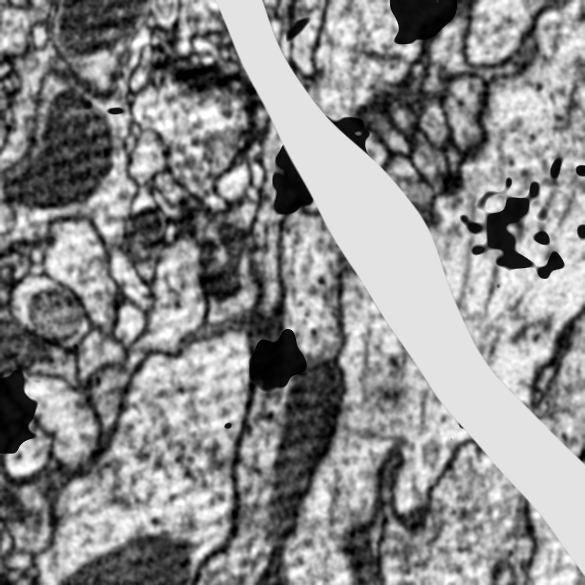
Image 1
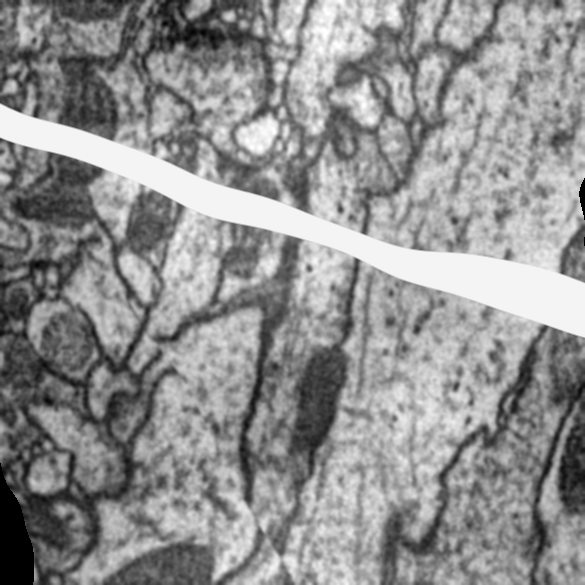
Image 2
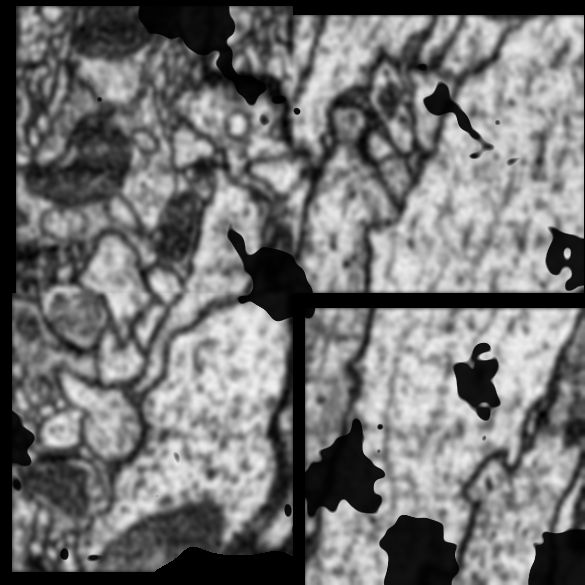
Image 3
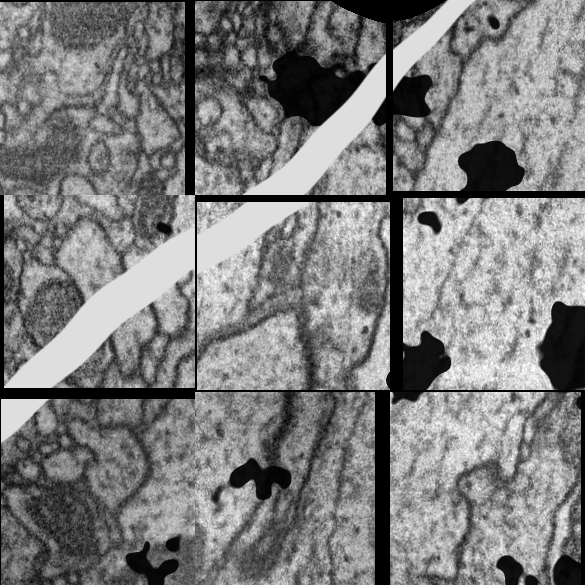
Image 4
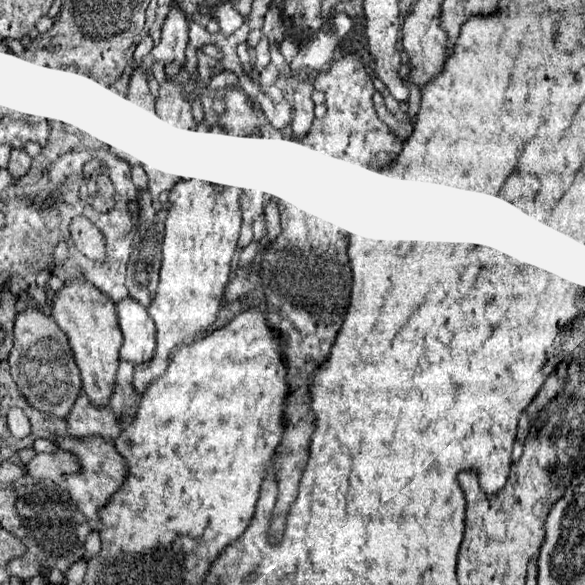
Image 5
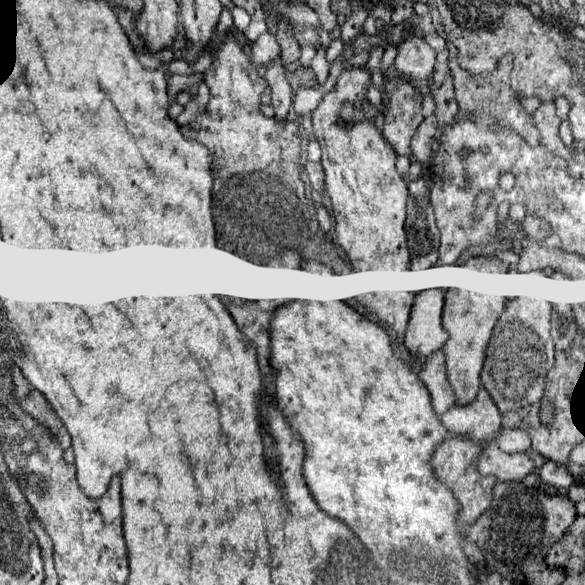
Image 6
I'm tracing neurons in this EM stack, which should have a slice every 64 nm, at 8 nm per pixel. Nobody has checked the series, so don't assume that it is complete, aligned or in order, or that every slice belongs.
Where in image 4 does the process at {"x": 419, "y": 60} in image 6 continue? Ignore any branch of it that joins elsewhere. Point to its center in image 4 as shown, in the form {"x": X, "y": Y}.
{"x": 159, "y": 28}

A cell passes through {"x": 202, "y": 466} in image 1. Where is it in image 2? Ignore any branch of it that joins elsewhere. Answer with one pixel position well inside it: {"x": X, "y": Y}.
{"x": 192, "y": 514}

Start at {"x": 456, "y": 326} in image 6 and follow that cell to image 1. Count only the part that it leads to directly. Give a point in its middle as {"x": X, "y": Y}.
{"x": 80, "y": 261}

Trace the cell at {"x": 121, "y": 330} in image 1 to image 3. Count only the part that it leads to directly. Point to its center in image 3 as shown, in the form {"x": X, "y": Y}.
{"x": 144, "y": 329}

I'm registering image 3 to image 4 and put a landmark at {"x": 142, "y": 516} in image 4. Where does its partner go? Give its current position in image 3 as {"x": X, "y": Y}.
{"x": 143, "y": 482}

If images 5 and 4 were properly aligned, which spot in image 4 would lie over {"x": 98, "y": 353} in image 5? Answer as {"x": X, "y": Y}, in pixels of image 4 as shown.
{"x": 132, "y": 333}

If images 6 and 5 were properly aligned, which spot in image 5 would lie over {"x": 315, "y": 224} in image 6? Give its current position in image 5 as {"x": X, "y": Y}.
{"x": 251, "y": 270}

